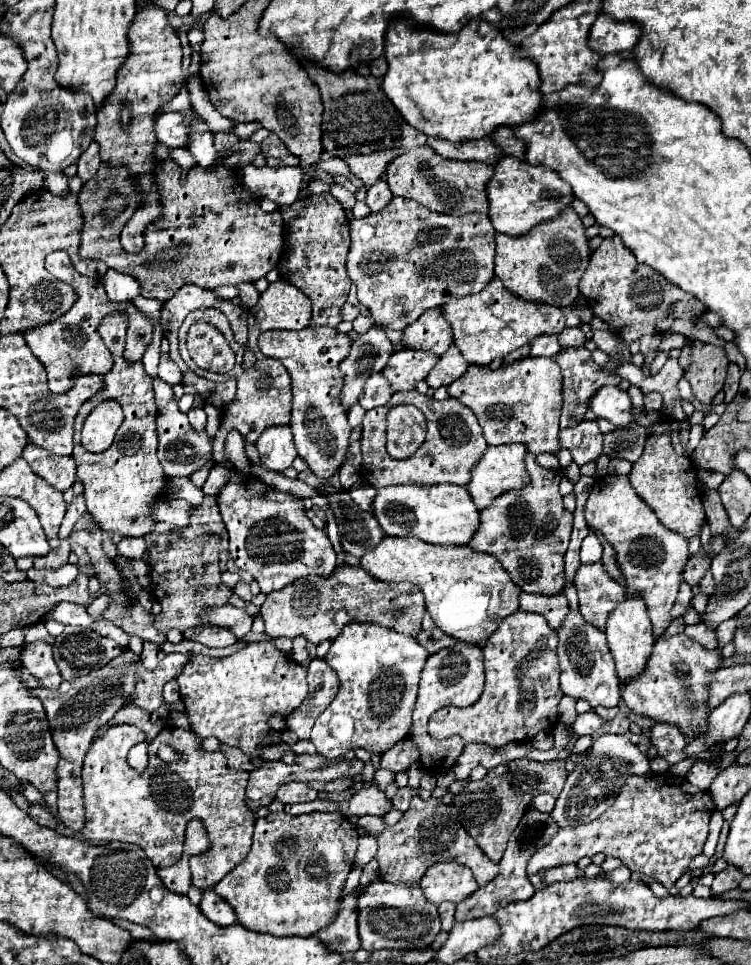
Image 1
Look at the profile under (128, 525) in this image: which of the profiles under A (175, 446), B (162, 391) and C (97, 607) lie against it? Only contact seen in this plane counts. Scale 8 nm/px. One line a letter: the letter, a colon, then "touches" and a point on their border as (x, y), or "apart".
A: touches (157, 445)
B: touches (154, 394)
C: apart

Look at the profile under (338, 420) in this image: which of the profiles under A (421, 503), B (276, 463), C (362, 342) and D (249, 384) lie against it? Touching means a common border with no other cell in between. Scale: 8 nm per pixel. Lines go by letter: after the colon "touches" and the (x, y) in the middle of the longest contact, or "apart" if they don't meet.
A: apart
B: touches (293, 439)
C: touches (342, 377)
D: touches (290, 380)

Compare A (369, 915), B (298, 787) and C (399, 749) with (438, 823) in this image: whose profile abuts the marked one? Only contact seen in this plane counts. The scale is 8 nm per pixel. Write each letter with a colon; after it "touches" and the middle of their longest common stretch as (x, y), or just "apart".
A: touches (397, 883)
B: apart
C: apart

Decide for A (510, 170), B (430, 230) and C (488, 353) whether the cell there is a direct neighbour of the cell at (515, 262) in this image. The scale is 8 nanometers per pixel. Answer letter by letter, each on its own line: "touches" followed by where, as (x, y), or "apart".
A: touches (533, 225)
B: touches (494, 254)
C: touches (524, 298)

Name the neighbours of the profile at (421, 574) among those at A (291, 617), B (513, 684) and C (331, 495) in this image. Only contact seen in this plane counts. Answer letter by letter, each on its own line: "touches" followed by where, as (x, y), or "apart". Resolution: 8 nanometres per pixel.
A: touches (397, 582)
B: touches (499, 623)
C: touches (373, 547)

